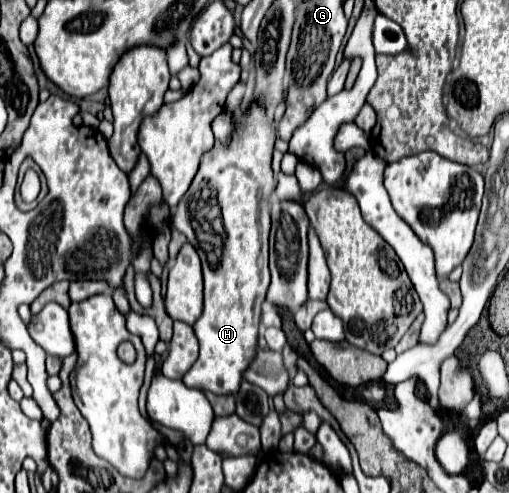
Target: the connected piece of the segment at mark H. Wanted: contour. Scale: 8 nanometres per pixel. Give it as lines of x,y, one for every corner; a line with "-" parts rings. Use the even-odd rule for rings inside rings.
247,103
245,109
239,115
235,115
235,121
237,129
231,137
229,147
221,147
221,143
215,143
213,153
209,153
209,157
205,157
205,161
201,163
201,169
197,171
193,185
189,187
189,191
185,193
173,215
173,225
187,237
187,241
199,253
205,279
203,313
193,323
193,331
199,341
199,359
193,363
193,367
185,373
181,381
187,387
209,389
215,395
235,395
243,381
243,373
247,371
257,353
261,303
265,301
265,293
269,287
269,267
267,267
269,227
271,227
269,195
277,185
275,175
271,171
273,143
277,137
271,113
263,105
-
211,253
221,253
217,265
209,261

